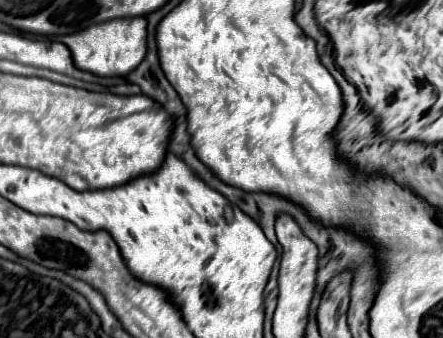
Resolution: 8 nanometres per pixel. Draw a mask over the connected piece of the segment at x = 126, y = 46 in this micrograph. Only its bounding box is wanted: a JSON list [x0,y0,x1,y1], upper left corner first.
[60,16,146,76]

